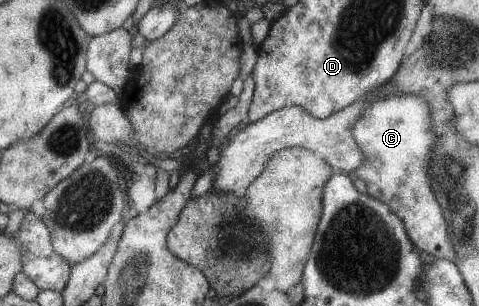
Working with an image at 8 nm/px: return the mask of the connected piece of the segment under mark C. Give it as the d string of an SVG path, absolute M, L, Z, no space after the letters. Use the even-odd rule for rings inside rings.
M393 94L370 104L352 128L352 136L364 153L363 163L355 174L365 183L367 195L386 203L402 220L407 235L414 239L416 247L435 260L452 261L456 255L455 247L426 172L428 159L438 140L432 131L430 117L428 103L417 94Z

